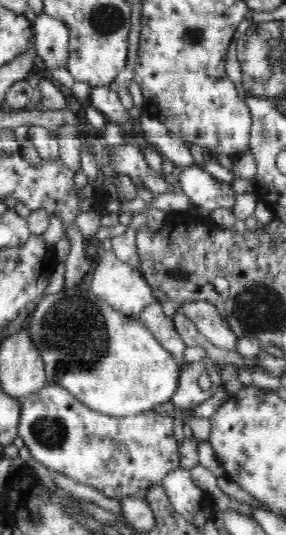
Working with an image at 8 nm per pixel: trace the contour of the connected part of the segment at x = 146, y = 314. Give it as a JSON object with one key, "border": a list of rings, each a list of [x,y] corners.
{"border":[[[156,301],[150,303],[137,318],[159,340],[163,348],[167,348],[167,351],[173,354],[173,358],[183,369],[187,365],[187,362],[183,360],[183,351],[185,351],[186,345],[175,329],[173,320],[163,312],[161,303]]]}

